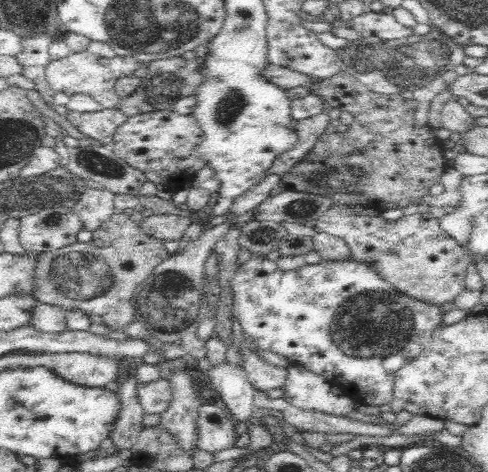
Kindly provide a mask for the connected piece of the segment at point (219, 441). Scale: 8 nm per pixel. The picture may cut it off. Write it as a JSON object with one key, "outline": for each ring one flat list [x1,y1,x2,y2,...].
{"outline":[[216,400,198,407,195,418,197,444,210,453,232,448,235,444,234,420]]}

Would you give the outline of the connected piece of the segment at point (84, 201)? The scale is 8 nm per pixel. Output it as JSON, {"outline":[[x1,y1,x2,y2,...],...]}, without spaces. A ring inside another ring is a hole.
{"outline":[[106,189,85,190,81,200,74,206,82,222,82,231,94,233,104,225,104,222,118,213,113,202,114,198,115,195]]}

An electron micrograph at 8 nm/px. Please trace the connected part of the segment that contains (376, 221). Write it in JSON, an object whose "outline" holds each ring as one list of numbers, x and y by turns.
{"outline":[[341,204,326,212,320,221,314,225,317,231,325,232,330,236,340,238,351,252,351,259,366,262,392,283,398,291,424,302,444,305,455,300,456,296,466,289,465,280,468,277,468,268,471,267,470,255,456,238,441,228,439,220,428,212,417,213,413,216,402,216,398,221,385,220,381,215,365,216,356,214,352,205]]}

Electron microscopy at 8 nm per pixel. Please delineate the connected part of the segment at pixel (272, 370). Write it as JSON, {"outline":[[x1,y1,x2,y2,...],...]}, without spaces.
{"outline":[[244,348,240,351,244,361,242,369,255,390,265,392,271,388,281,388,285,383,285,368,265,363,249,349]]}

